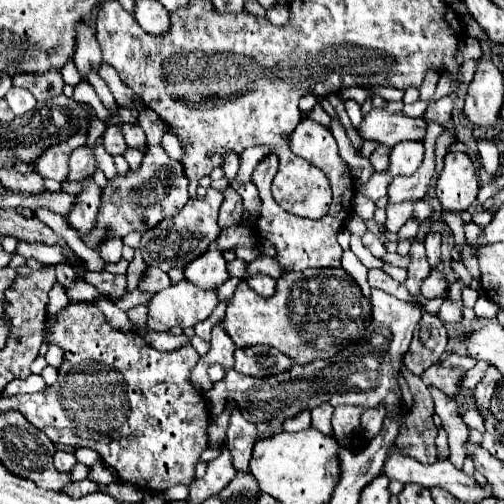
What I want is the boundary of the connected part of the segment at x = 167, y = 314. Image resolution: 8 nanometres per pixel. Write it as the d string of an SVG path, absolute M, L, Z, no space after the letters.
M179 281L177 285L171 285L167 289L163 289L161 293L153 295L147 309L147 327L153 331L169 331L173 327L195 327L199 321L205 321L213 309L217 307L217 293L201 293L201 289L197 289L193 283L189 281Z

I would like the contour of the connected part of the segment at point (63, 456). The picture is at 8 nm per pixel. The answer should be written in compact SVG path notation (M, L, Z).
M57 451L53 455L53 461L55 461L55 469L61 471L61 473L71 471L71 467L77 463L75 457L73 457L73 453L65 453L65 451Z

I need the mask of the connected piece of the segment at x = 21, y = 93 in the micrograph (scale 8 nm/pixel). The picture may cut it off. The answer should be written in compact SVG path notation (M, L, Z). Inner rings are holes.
M11 87L9 93L5 95L7 103L9 103L9 109L15 113L15 115L23 115L27 111L31 111L35 107L35 97L27 91L27 89L21 89L21 87Z

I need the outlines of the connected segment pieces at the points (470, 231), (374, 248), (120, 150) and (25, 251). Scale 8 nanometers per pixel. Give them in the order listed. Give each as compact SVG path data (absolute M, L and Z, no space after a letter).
M474 222L466 223L464 226L464 231L467 241L477 247L477 241L479 240L483 229L483 226L477 225Z
M367 231L367 233L363 235L363 245L365 245L375 257L383 257L383 255L385 255L383 241L381 241L375 233L371 233L371 231Z
M107 127L105 135L103 135L103 143L105 143L105 149L109 155L123 155L127 149L119 127Z
M19 241L15 253L19 253L25 259L35 259L41 261L45 265L57 265L61 261L65 261L65 249L59 245L45 245L45 243L27 243L27 241Z

